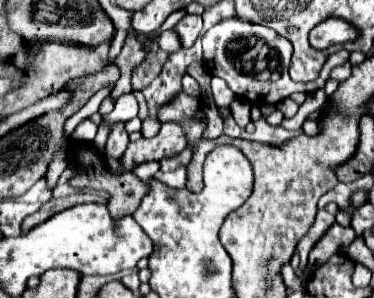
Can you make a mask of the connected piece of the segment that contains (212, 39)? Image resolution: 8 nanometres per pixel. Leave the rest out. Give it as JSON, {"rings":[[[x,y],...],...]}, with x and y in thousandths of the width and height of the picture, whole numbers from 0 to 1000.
{"rings":[[[634,57],[602,64],[564,91],[543,117],[543,185],[559,238],[580,258],[591,258],[612,299],[666,346],[703,346],[703,352],[741,352],[746,339],[767,332],[778,312],[794,305],[848,305],[869,285],[880,265],[880,245],[890,225],[922,211],[933,191],[928,178],[906,171],[880,185],[874,211],[864,218],[858,258],[837,279],[789,279],[773,255],[773,215],[783,178],[783,158],[762,124],[741,117],[735,104],[719,104],[719,91],[698,91],[682,77],[655,77]]]}

